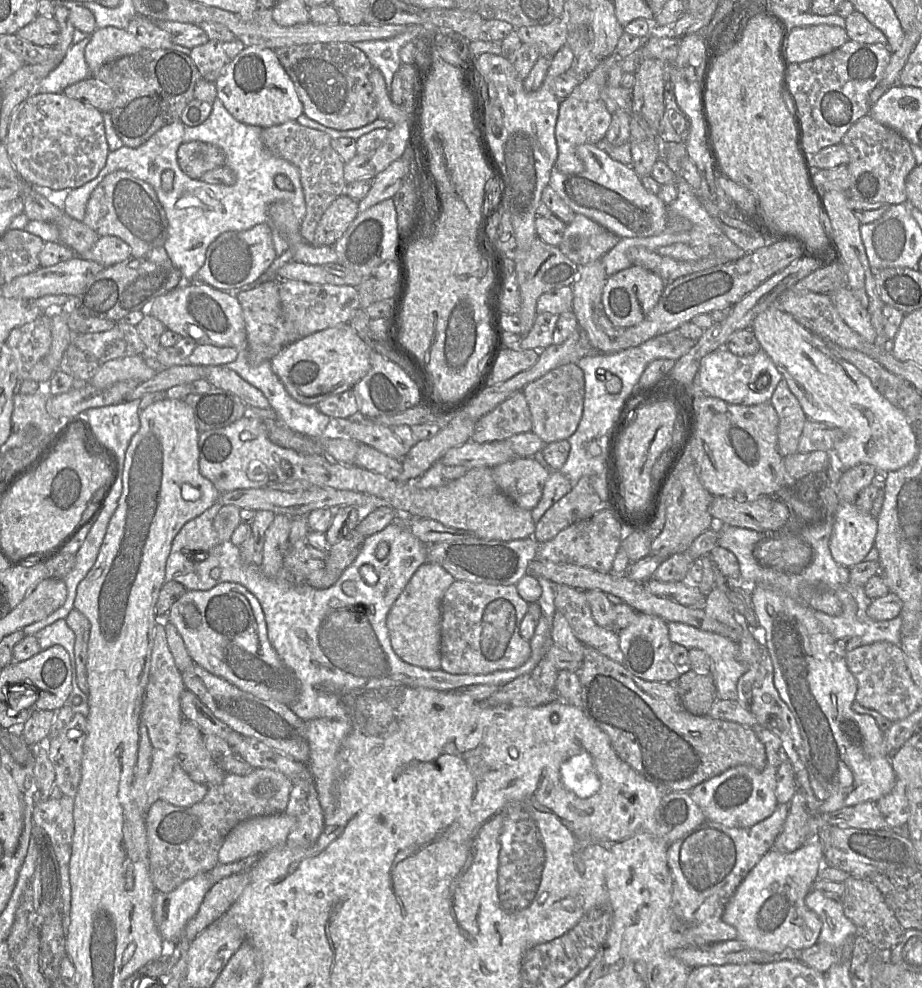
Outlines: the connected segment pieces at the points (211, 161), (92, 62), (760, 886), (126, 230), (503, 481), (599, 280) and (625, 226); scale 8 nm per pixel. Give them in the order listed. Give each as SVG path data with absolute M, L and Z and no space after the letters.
M183 142L177 150L177 161L188 177L200 179L204 173L225 165L225 154L221 148L209 143Z
M105 27L96 29L85 48L85 61L91 73L103 64L135 54L143 48L126 29Z
M814 837L797 850L781 853L770 849L753 867L725 905L722 920L737 931L737 940L749 947L771 954L781 953L785 949L802 951L812 947L818 941L822 922L815 912L805 904L805 898L817 881L824 867L824 853L821 841Z
M125 170L106 175L91 193L83 223L99 236L116 236L126 242L135 258L147 258L148 252L163 247L169 234L166 213L153 187Z
M533 457L514 459L491 469L499 489L518 507L532 511L542 497L550 471Z
M602 258L590 262L583 267L579 267L579 276L572 284L572 311L577 318L579 326L581 326L587 332L592 347L598 352L612 354L617 352L613 351L612 338L617 338L626 328L614 326L604 312L602 304L602 292L607 278L608 275L605 271Z
M581 144L576 154L583 161L585 170L564 174L553 166L549 182L576 214L583 214L620 238L648 237L662 231L685 233L692 228L692 223L686 218L668 217L667 205L658 195L645 189L631 166L614 160L596 144Z

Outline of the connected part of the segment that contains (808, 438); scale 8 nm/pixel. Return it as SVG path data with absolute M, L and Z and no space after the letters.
M807 419L800 436L797 452L826 451L834 453L836 443L843 437L844 433L841 429Z

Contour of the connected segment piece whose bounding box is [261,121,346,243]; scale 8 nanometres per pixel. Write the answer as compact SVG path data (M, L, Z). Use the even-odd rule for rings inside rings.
M297 121L263 128L261 138L264 146L273 155L289 161L299 170L306 204L306 214L301 221L300 233L304 239L312 243L315 230L324 212L337 197L344 194L345 163L332 148L332 138L328 134L302 126Z

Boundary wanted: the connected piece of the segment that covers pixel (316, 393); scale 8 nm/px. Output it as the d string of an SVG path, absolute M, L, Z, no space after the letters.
M348 324L317 331L293 342L271 359L273 372L289 395L305 405L318 402L354 387L371 368L372 348Z

